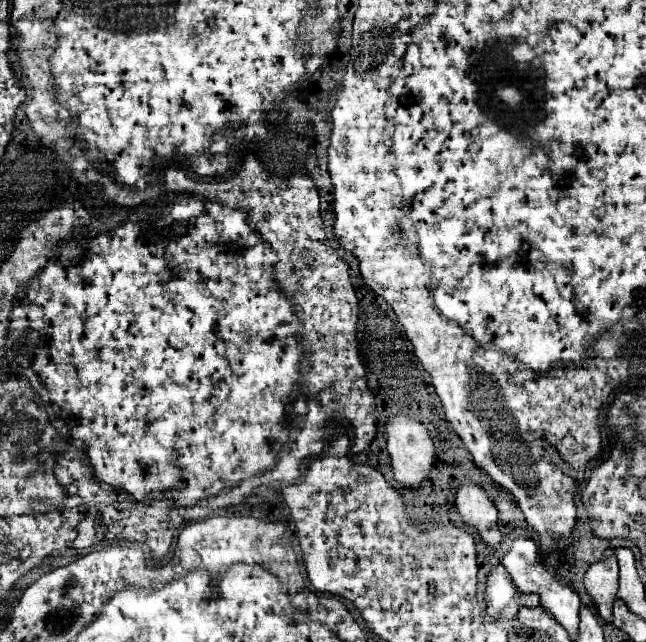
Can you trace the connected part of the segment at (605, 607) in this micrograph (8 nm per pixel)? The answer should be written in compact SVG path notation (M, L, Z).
M616 556L594 562L584 574L584 586L592 596L598 614L604 620L612 620L612 604L618 592L618 562Z

